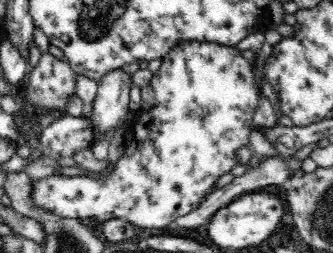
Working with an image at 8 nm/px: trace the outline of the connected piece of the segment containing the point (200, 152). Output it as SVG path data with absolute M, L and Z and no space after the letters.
M181 41L174 48L168 50L168 54L164 54L161 64L156 72L152 74L152 80L149 85L154 90L154 103L148 109L140 109L134 112L131 122L128 124L128 137L126 139L125 149L122 156L115 164L115 168L106 175L106 178L93 179L91 177L83 178L82 176L64 177L61 175L51 175L38 181L32 180L32 205L40 207L42 211L48 212L62 218L90 220L99 227L104 221L119 218L132 225L140 228L165 228L169 226L176 218L186 216L196 210L202 202L207 199L217 188L217 180L222 178L224 174L230 174L233 168L238 166L237 152L242 147L251 148L250 132L252 131L252 117L256 108L260 104L262 96L261 89L258 88L255 67L249 62L242 51L234 46L224 46L216 42L199 42L199 41Z

